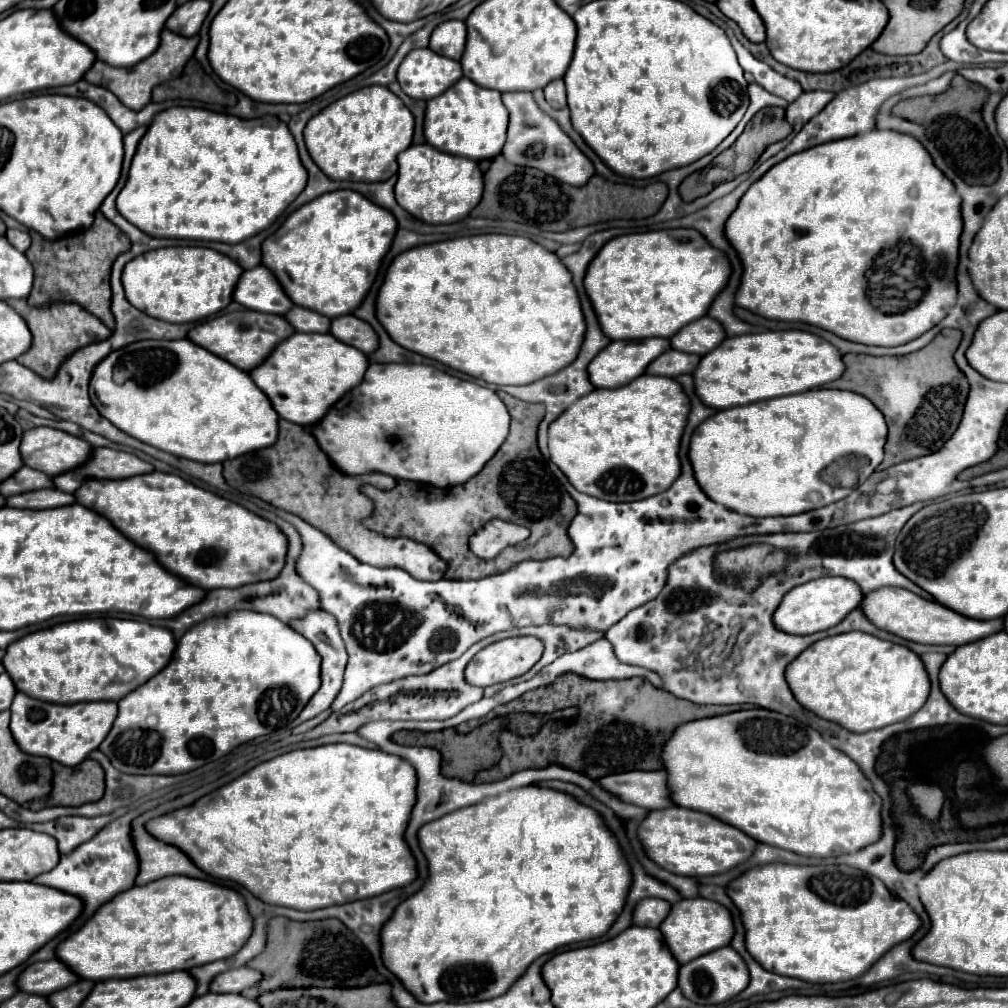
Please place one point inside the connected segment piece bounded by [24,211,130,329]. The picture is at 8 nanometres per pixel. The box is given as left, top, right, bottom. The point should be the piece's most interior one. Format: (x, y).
(76, 267)

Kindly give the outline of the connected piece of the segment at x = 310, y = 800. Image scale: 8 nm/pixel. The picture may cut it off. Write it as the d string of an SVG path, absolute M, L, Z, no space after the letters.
M346 743L322 745L322 747L312 747L312 749L296 749L296 751L284 753L280 757L274 757L270 761L256 765L254 769L240 775L232 783L200 797L192 805L186 805L176 811L170 811L162 817L150 819L146 823L146 831L152 837L178 847L204 873L208 873L216 879L234 881L268 905L280 905L280 907L290 907L290 909L298 909L298 911L316 911L316 909L330 907L330 905L342 905L342 903L354 901L354 899L382 895L386 891L404 887L416 879L416 861L414 861L406 841L402 839L402 831L406 829L406 819L410 819L410 811L414 807L414 787L416 787L416 779L414 779L414 769L410 767L410 763L406 763L398 757L386 755L378 749L372 751L372 749L362 749L362 747L346 745Z

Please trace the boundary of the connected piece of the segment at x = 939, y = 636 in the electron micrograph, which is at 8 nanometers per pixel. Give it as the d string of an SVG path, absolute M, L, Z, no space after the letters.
M880 587L880 589L866 593L860 603L860 609L868 617L868 621L872 625L876 625L878 629L884 629L902 639L908 639L914 643L924 643L924 645L954 645L954 647L958 647L958 645L972 643L972 641L978 641L982 637L1002 631L1002 619L992 619L992 621L968 619L960 613L954 613L954 611L938 605L936 601L922 599L914 593L910 593L906 589L898 589L898 587Z

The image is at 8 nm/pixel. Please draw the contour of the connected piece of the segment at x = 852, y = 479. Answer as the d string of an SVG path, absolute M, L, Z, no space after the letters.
M810 389L806 393L784 395L784 397L776 397L776 399L768 399L768 401L758 401L758 403L742 405L742 407L716 411L712 417L708 417L704 423L700 423L694 429L692 439L690 439L688 457L690 457L692 469L694 469L696 483L700 485L700 489L714 503L718 503L718 505L722 505L722 507L726 507L730 511L742 513L742 515L750 515L750 517L780 517L780 515L806 513L806 511L812 511L812 509L802 509L802 507L824 507L824 505L830 505L830 503L836 503L836 501L848 497L880 465L880 461L884 457L884 443L886 443L884 417L874 407L874 403L870 403L866 397L862 397L858 393L852 393L852 391L840 391L840 389Z

